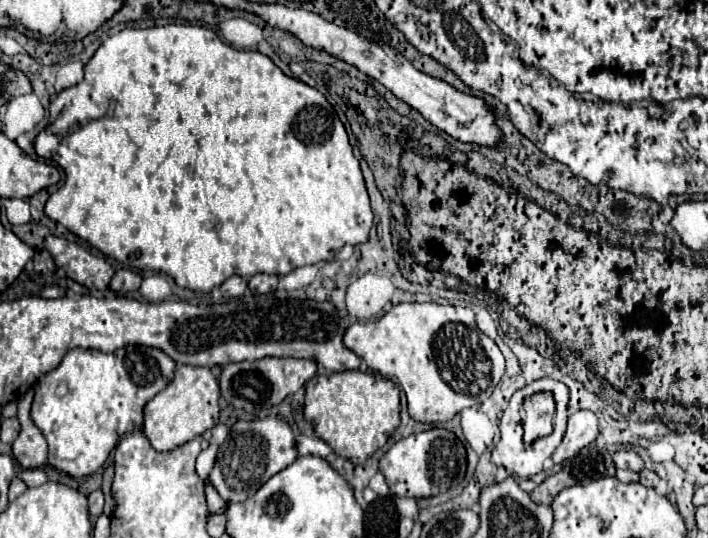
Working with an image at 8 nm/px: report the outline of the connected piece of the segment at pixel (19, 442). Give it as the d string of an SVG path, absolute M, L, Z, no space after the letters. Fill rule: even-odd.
M31 390L19 398L17 406L17 420L21 424L21 432L17 436L17 440L13 442L13 456L17 458L17 462L23 468L39 468L47 464L47 442L43 438L43 434L35 428L35 424L29 418L29 410L31 410Z

